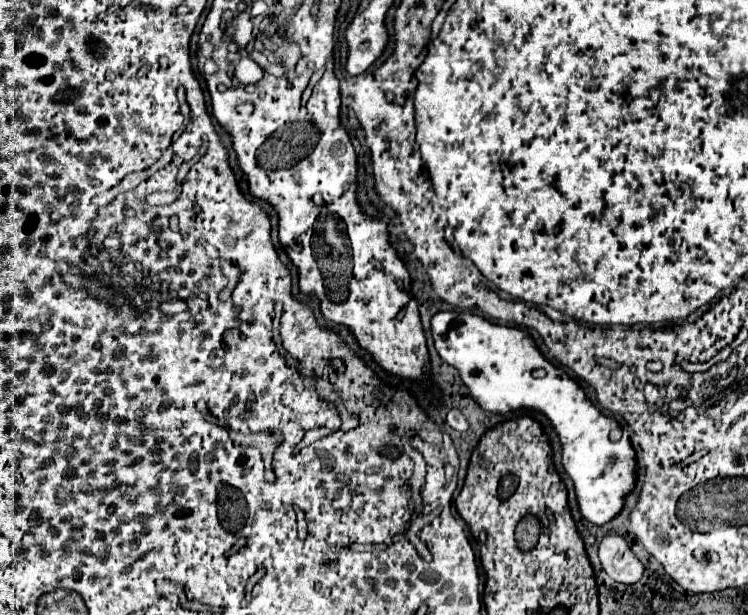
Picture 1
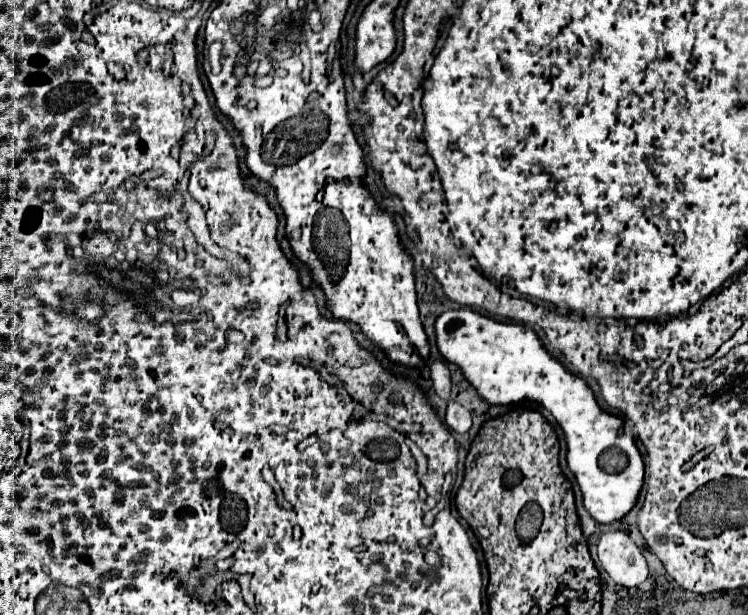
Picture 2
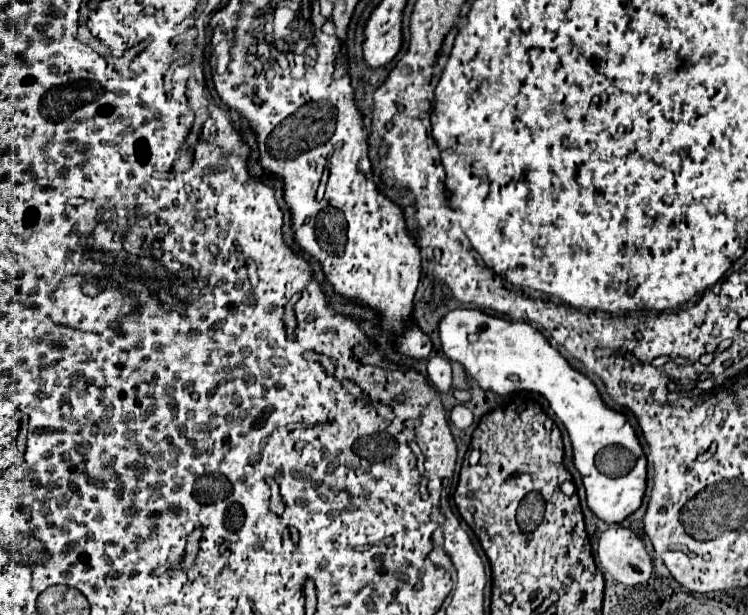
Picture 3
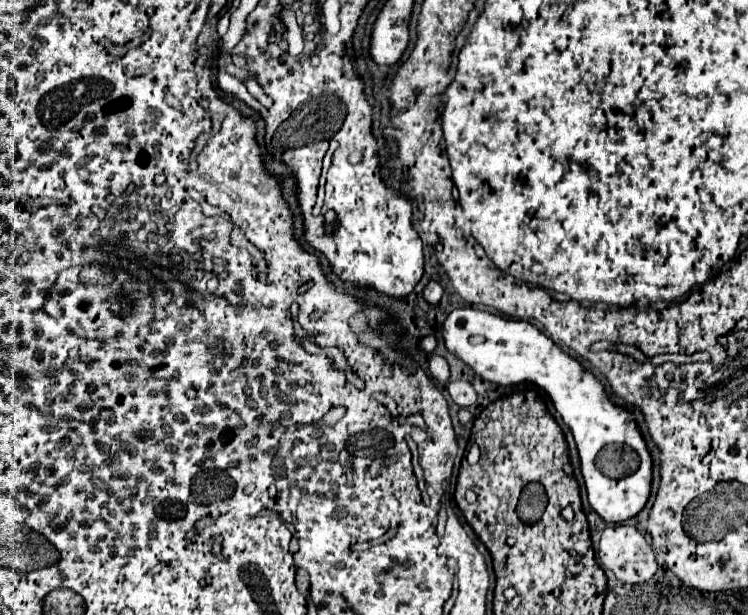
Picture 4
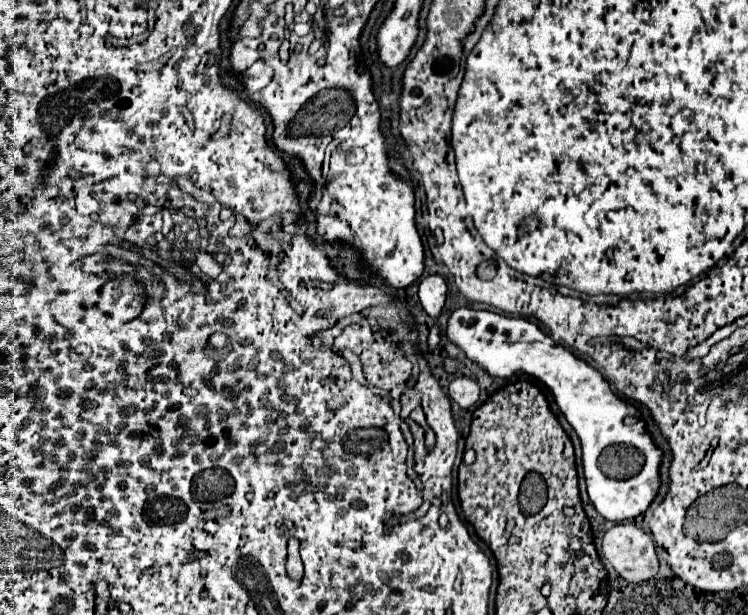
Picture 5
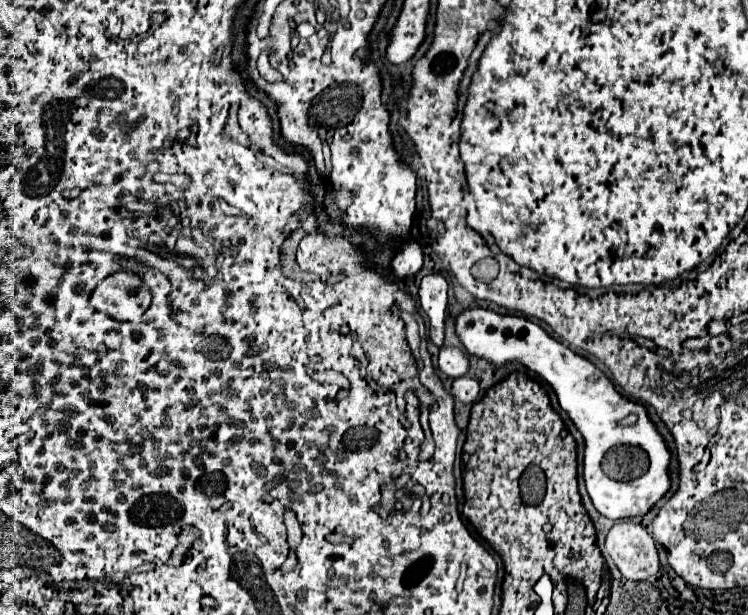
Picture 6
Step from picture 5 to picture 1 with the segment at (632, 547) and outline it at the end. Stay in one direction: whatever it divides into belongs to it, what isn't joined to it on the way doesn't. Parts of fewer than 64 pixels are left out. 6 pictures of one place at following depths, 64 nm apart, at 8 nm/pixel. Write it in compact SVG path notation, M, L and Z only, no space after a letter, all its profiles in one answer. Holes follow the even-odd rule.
M606 536L600 544L600 562L610 578L622 584L634 584L640 580L644 566L632 554L630 546L622 536Z

